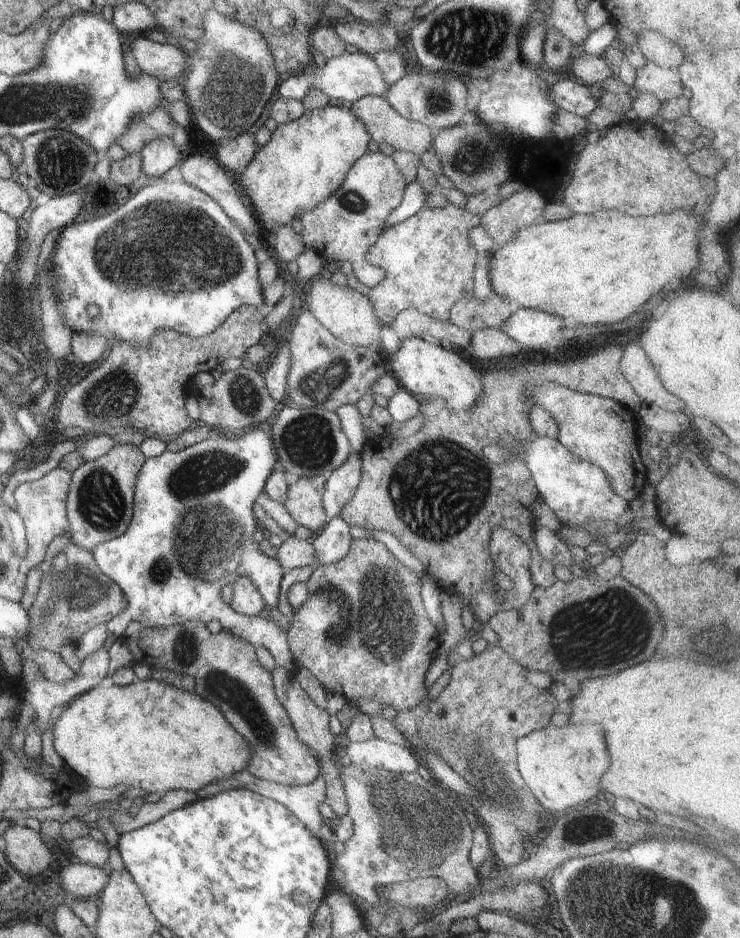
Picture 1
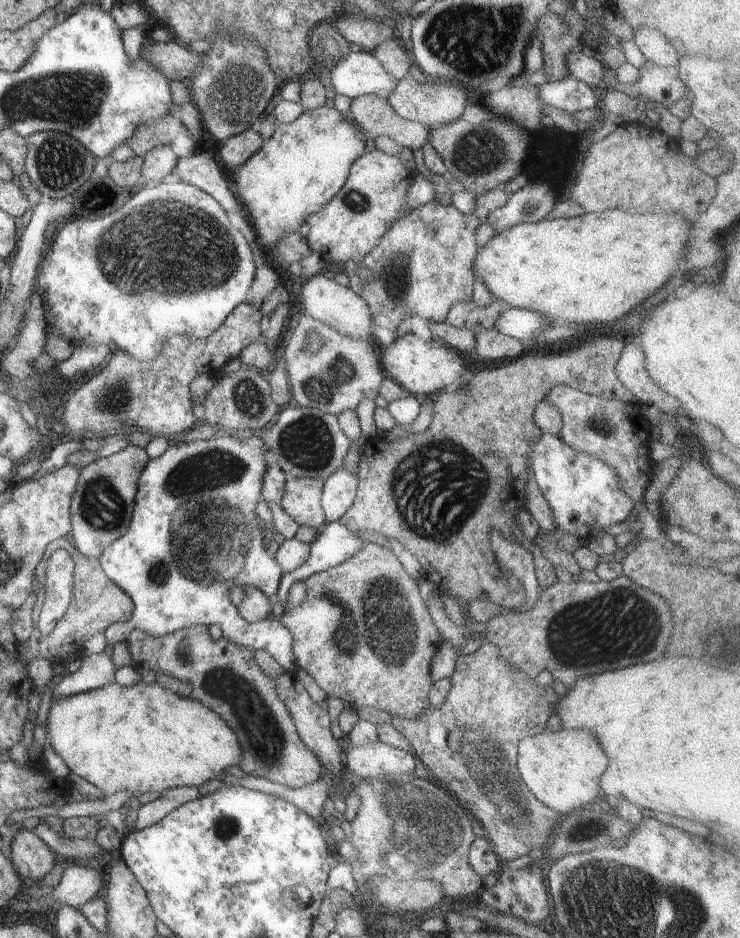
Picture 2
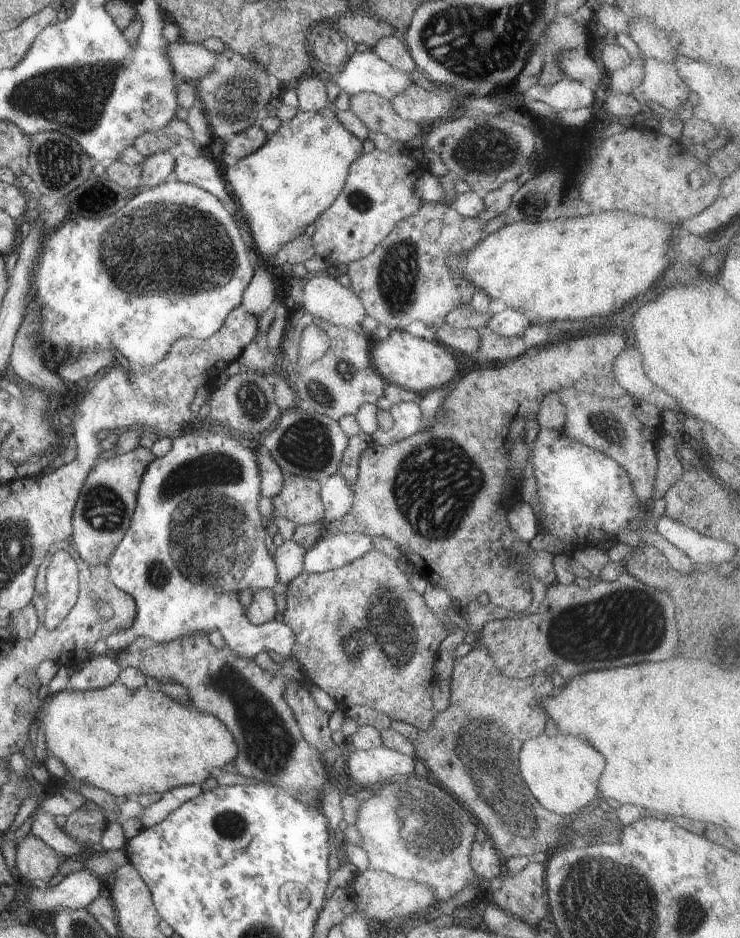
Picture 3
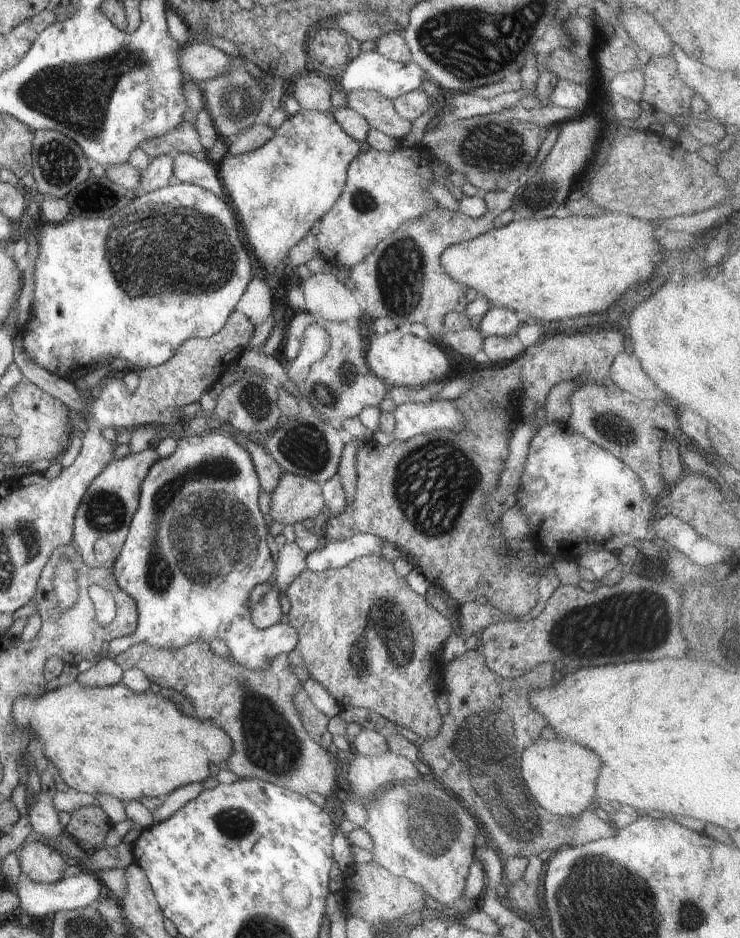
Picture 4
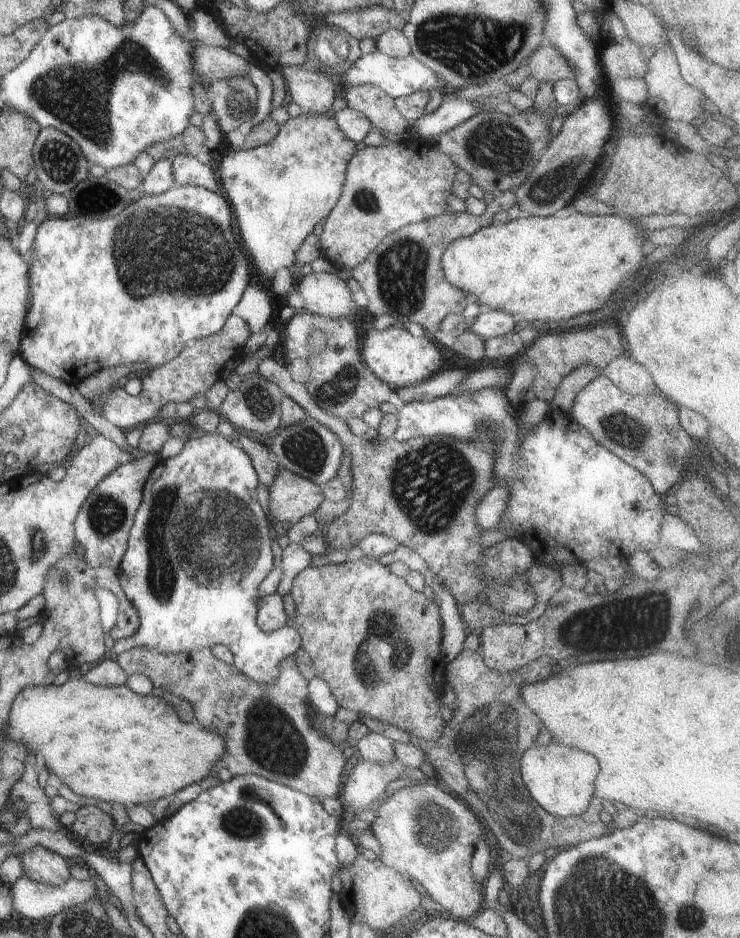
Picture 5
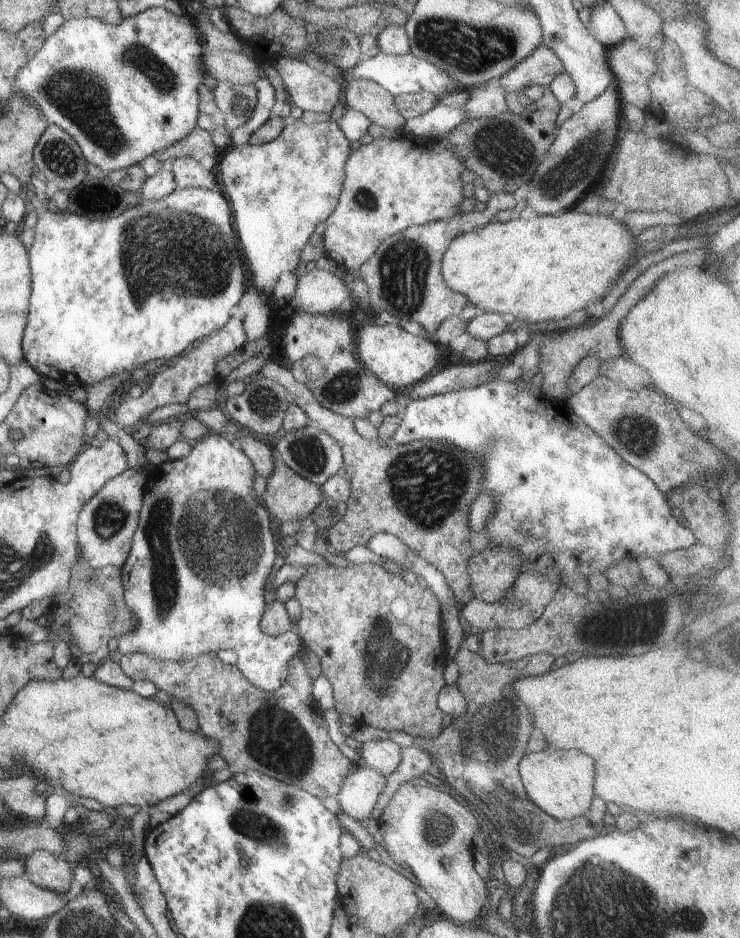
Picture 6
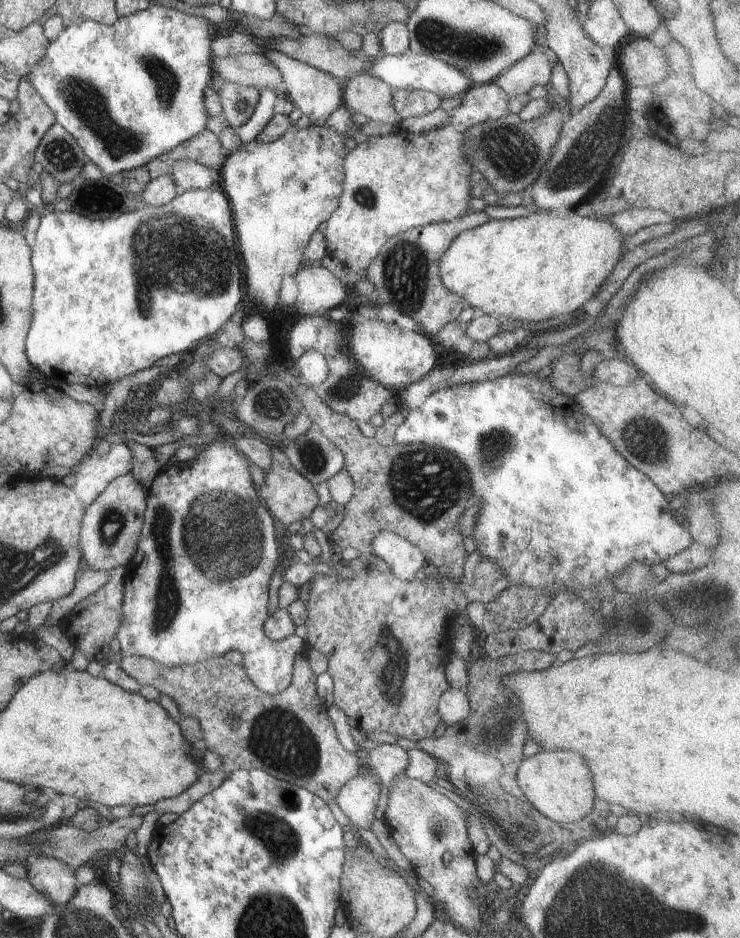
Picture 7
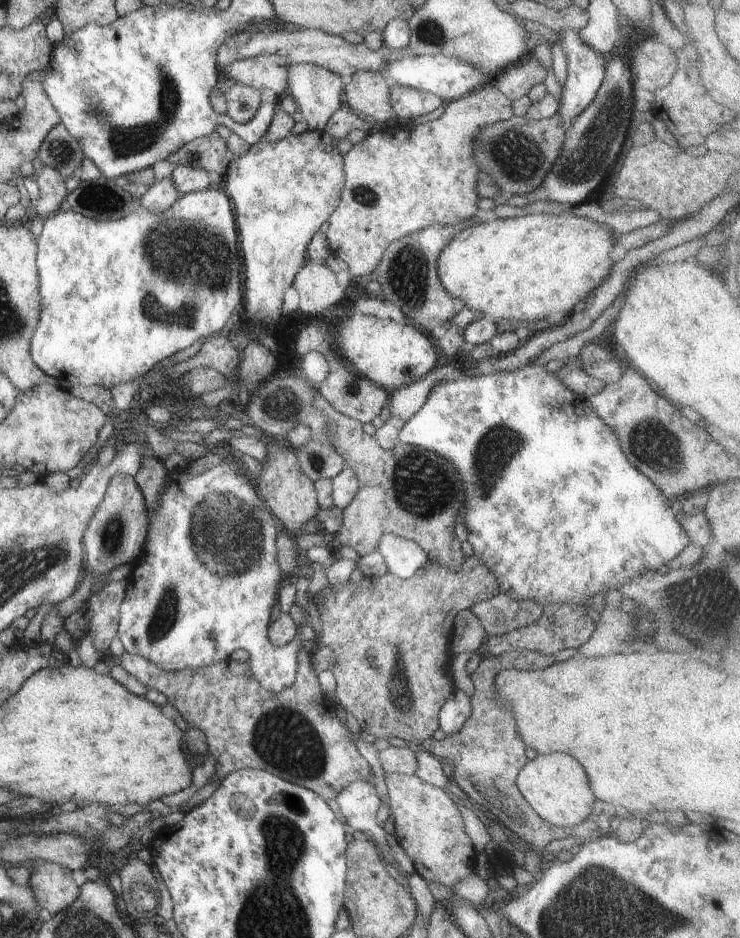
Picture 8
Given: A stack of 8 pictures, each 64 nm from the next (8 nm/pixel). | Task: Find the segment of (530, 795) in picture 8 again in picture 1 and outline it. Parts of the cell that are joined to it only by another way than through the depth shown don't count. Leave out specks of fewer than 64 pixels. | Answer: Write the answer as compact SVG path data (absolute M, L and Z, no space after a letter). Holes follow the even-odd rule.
M550 724L518 739L517 769L538 802L552 814L561 815L572 808L595 802L601 790L600 778L608 770L611 758L598 726L556 727Z

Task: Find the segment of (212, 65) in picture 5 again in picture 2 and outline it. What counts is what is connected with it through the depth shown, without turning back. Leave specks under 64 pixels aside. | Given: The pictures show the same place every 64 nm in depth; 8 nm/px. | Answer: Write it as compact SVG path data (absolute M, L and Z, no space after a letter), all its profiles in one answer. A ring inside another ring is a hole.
M177 40L142 43L141 53L171 81L192 80L203 63L203 56Z

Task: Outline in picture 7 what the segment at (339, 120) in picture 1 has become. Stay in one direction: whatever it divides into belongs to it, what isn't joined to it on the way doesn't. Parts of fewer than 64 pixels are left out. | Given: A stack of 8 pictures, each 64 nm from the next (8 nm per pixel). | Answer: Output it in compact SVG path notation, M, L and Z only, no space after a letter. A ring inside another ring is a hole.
M309 125L307 128L298 129L289 127L289 129L278 139L271 143L263 143L262 141L252 141L251 143L242 143L237 151L234 151L221 166L220 174L224 186L224 194L228 197L231 206L232 218L235 224L235 233L239 244L239 249L243 258L244 264L244 278L246 278L246 299L247 303L252 308L258 308L264 312L270 312L274 310L276 306L280 308L278 304L278 297L280 294L280 286L282 286L282 280L288 278L288 276L295 276L295 274L305 265L304 252L306 245L310 240L310 237L318 231L318 226L322 224L330 215L338 208L339 198L343 191L344 182L344 157L348 152L346 146L344 146L344 138L342 135L335 133L324 125L319 127L318 125Z

